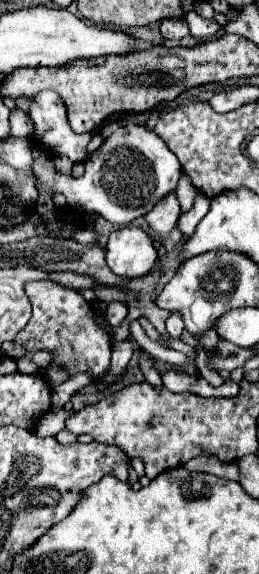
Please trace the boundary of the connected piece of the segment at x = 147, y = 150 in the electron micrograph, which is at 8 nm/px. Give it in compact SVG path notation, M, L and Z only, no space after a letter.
M129 123L111 133L103 145L87 157L83 177L75 179L59 173L53 161L47 157L33 159L33 175L39 195L63 193L67 197L67 205L73 205L75 209L97 213L119 225L129 225L133 219L147 215L151 207L169 191L175 191L181 177L181 165L175 153L169 151L155 131L147 129L145 125Z

